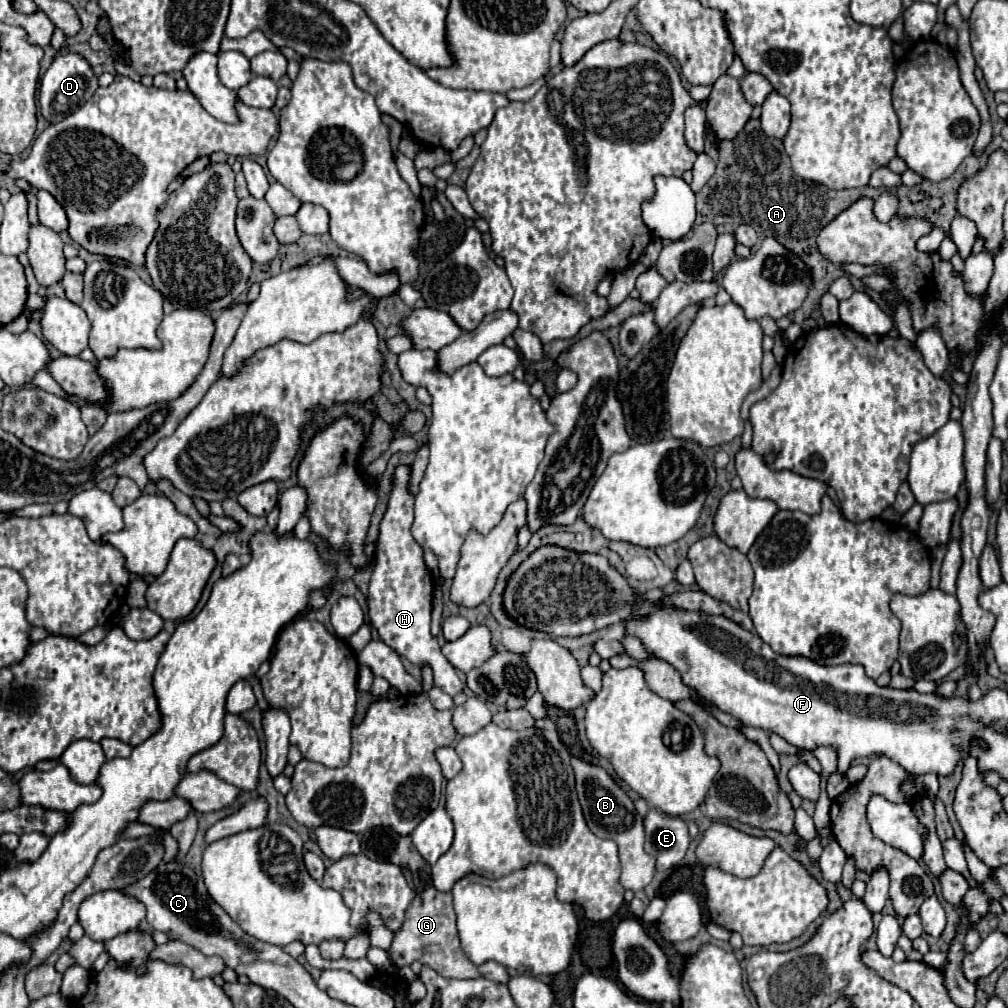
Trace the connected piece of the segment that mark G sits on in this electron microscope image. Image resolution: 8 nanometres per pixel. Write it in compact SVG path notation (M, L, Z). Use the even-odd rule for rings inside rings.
M434 886L420 892L408 906L404 924L394 934L394 940L390 946L390 956L392 956L394 964L400 968L410 966L414 960L418 960L418 962L434 968L444 978L488 978L488 980L494 980L500 984L508 984L508 976L510 976L508 970L498 962L486 962L482 966L476 966L464 956L464 952L460 948L460 940L458 940L456 916L452 910L452 894L440 892Z

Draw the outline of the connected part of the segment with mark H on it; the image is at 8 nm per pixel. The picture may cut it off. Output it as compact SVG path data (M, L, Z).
M398 466L394 474L394 490L386 514L380 522L378 534L378 552L370 578L368 590L368 616L372 626L378 630L380 638L392 646L400 656L408 658L412 664L424 666L430 664L434 670L434 686L446 694L456 696L462 692L464 684L460 682L454 666L440 652L438 640L430 634L430 610L432 610L432 590L434 578L424 566L422 546L410 534L414 520L414 496L408 494L408 466Z

